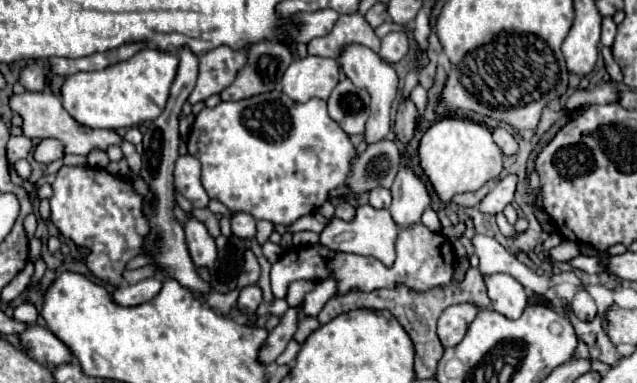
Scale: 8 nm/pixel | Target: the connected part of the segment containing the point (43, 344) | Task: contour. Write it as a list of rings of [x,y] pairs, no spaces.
[[[40,324],[28,326],[20,334],[20,342],[22,342],[24,350],[28,352],[28,356],[38,360],[40,364],[50,362],[54,366],[60,366],[60,364],[74,360],[72,352],[64,346],[64,342],[60,342],[48,328],[44,328]]]

